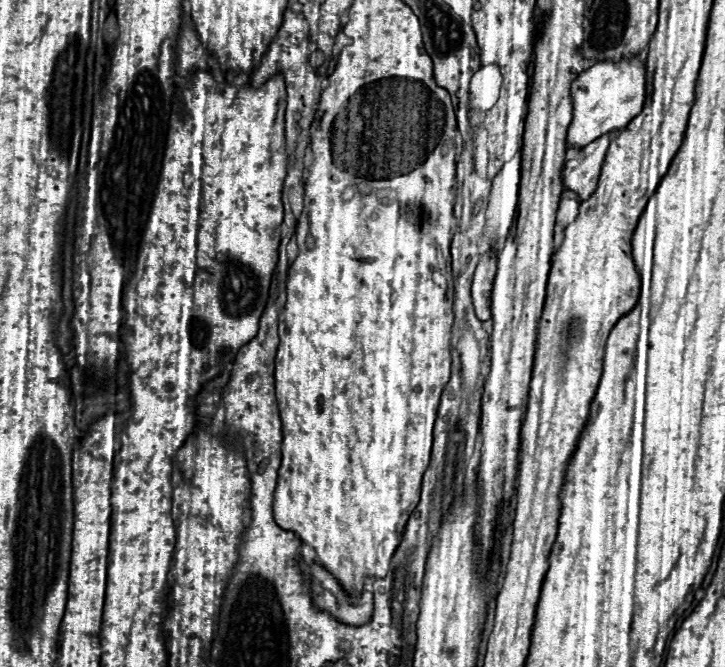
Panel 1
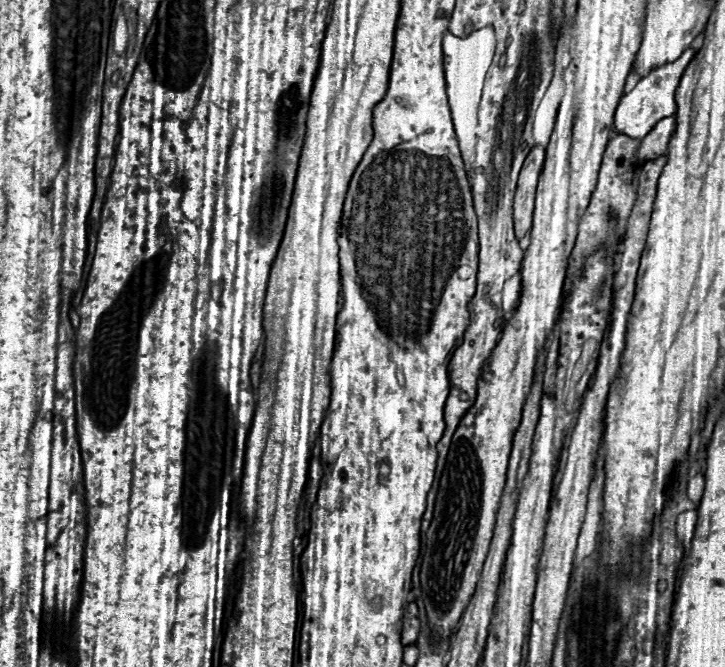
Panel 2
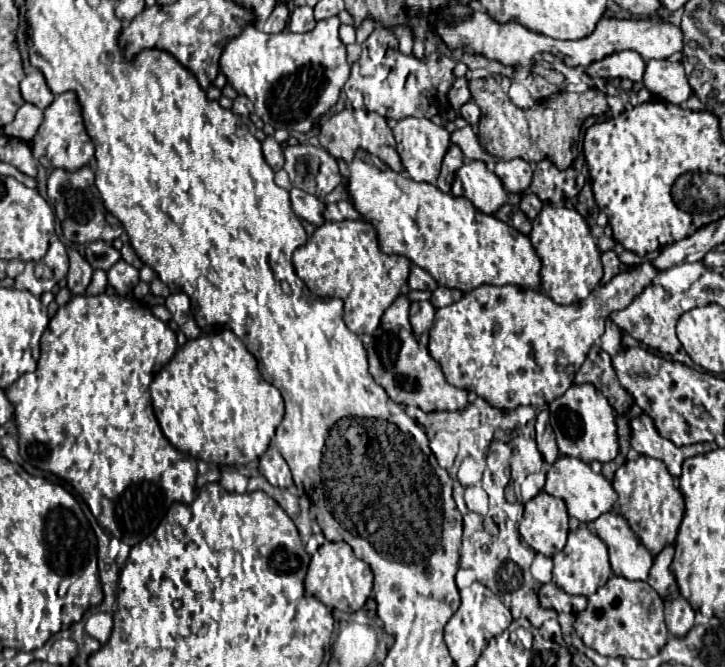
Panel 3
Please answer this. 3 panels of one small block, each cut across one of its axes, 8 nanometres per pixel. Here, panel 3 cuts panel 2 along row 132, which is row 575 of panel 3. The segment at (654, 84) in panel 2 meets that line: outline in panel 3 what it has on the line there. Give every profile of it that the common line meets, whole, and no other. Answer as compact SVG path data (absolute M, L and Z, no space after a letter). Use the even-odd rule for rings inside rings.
M604 512L592 522L598 538L608 546L612 572L628 580L646 580L654 556L640 544L626 520L616 512Z

